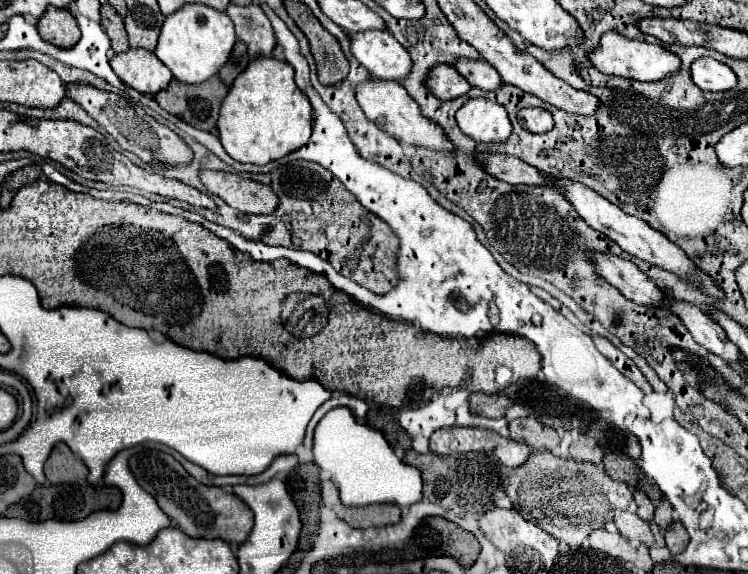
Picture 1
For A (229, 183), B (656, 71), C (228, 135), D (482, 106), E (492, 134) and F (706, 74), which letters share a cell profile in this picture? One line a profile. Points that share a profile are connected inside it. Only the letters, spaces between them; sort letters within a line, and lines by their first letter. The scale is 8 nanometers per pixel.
A
B
C
D E
F

